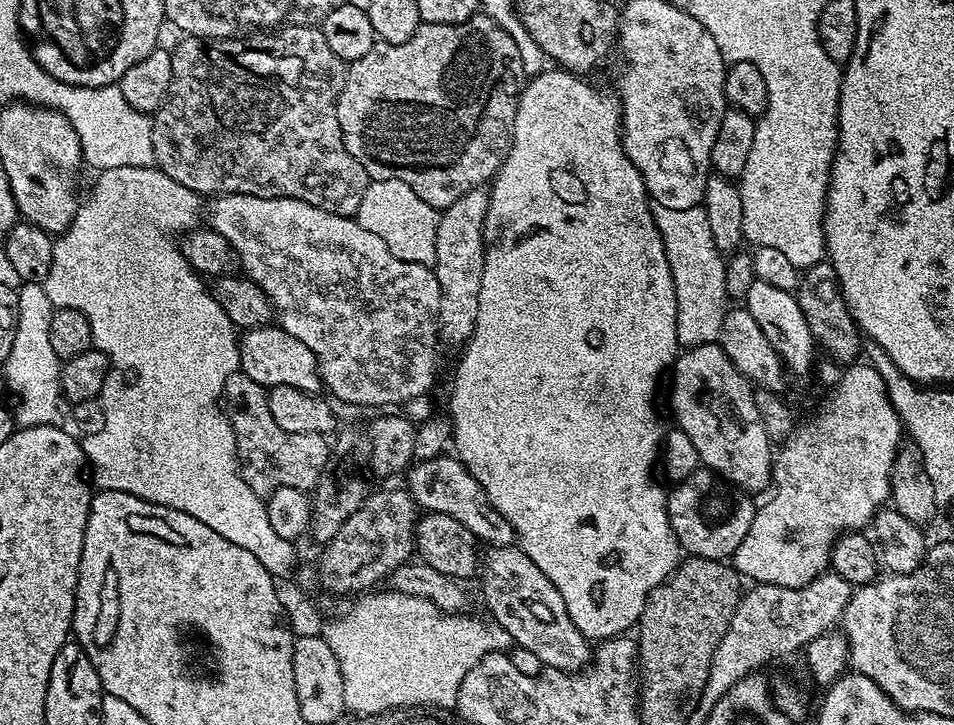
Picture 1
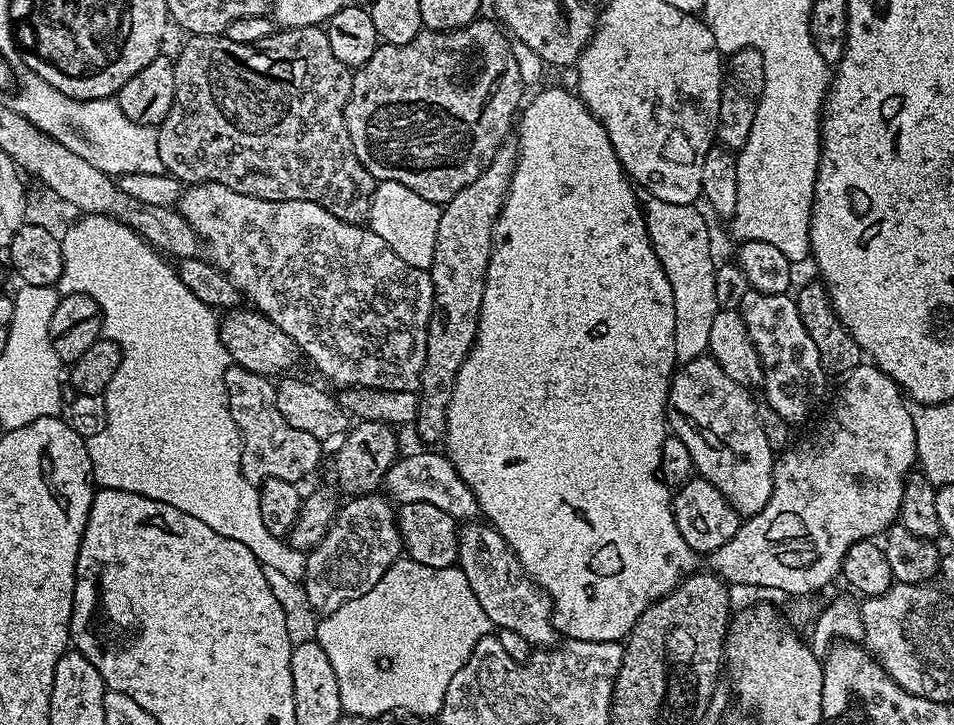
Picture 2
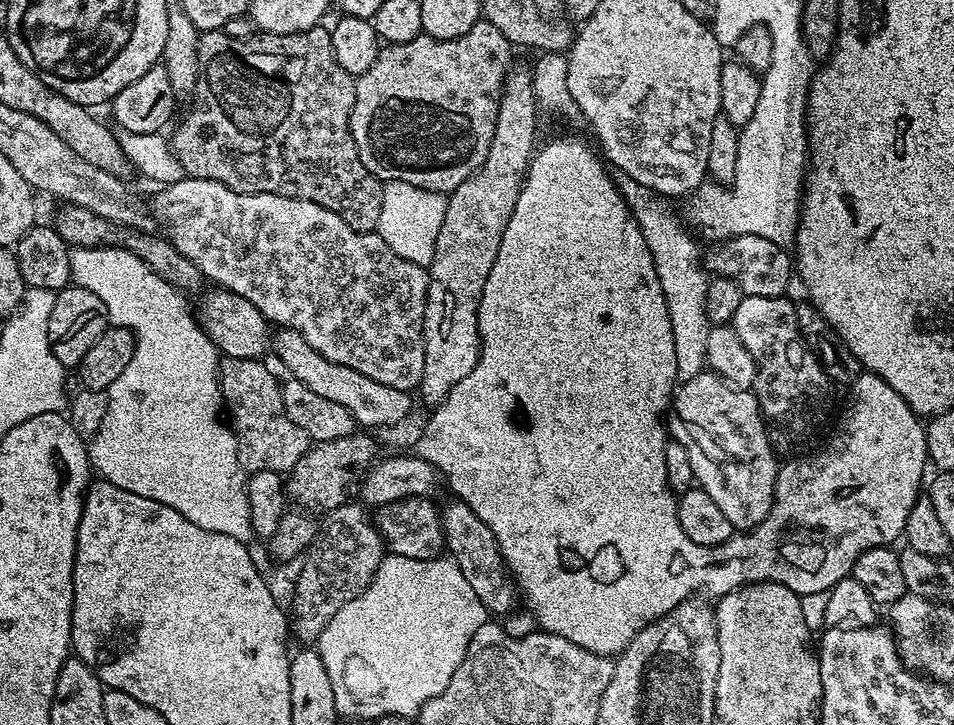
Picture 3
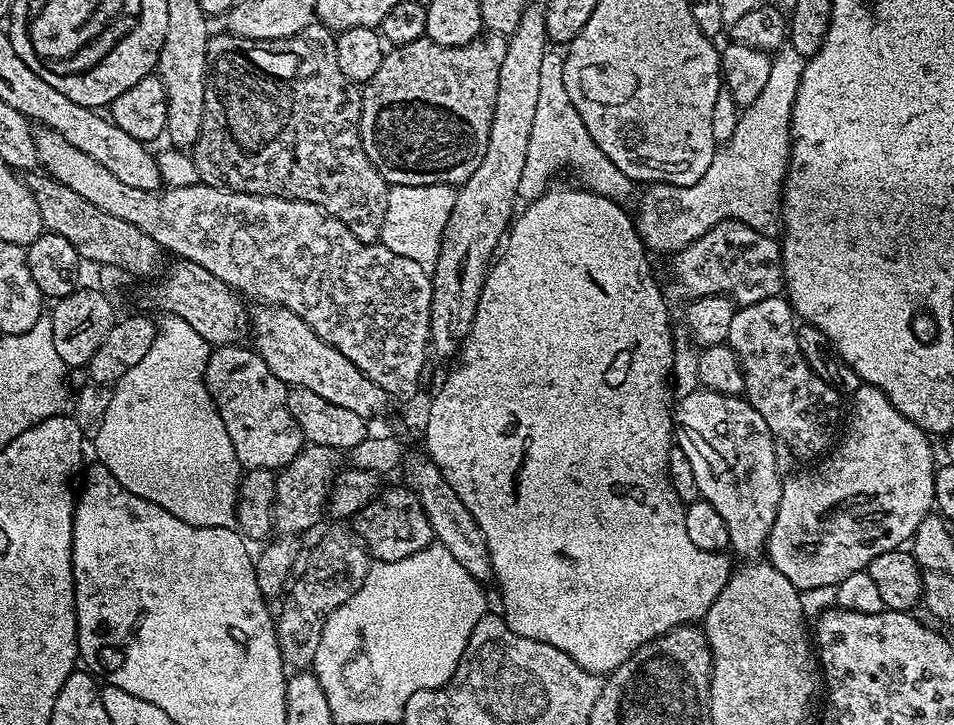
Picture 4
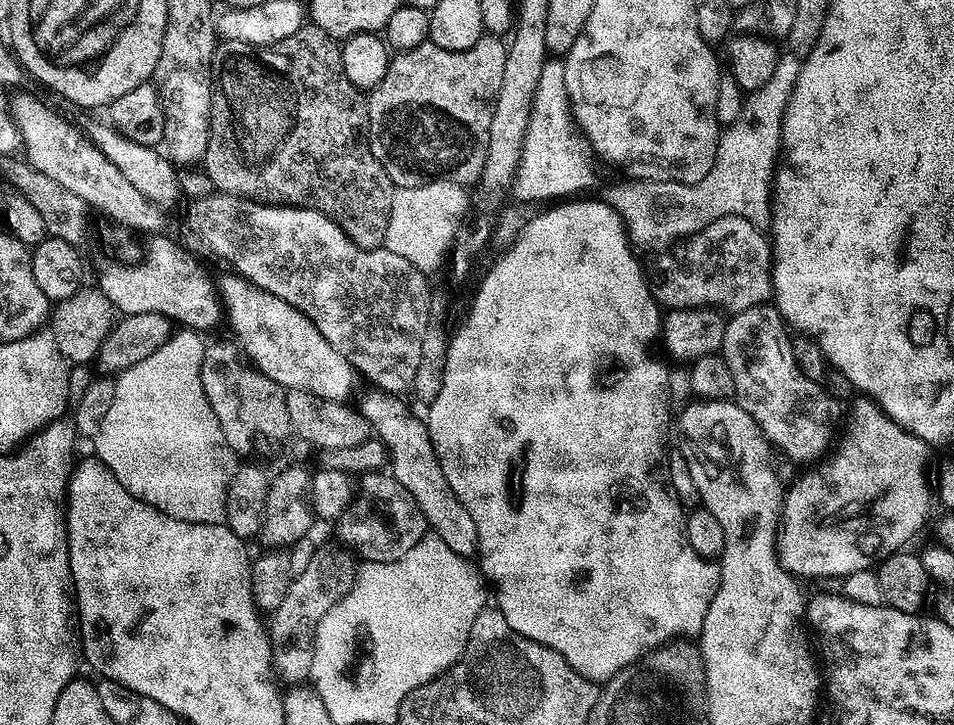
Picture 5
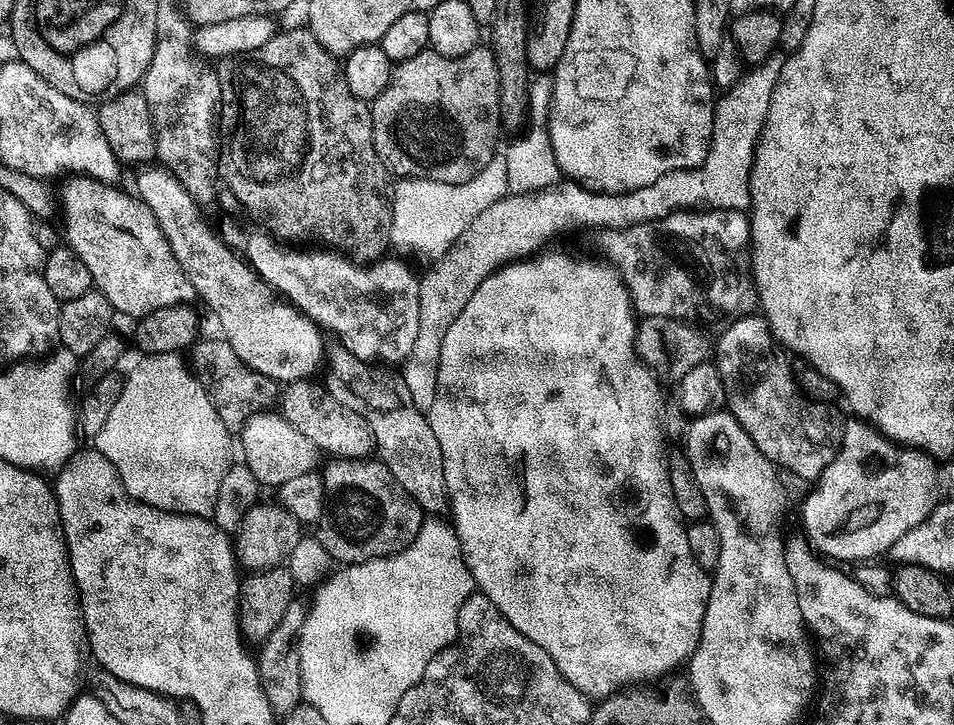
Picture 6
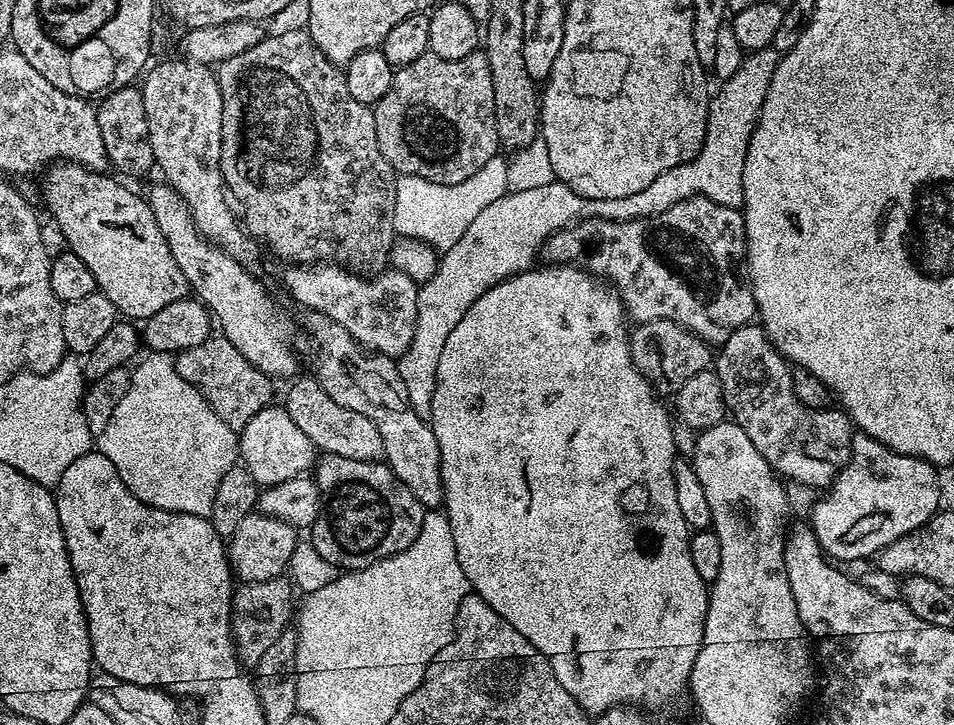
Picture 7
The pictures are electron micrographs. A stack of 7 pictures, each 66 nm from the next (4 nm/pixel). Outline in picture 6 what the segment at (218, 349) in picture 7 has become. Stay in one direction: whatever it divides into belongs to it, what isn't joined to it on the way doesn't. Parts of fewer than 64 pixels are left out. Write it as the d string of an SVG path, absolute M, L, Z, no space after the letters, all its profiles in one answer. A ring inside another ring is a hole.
M203 340L191 349L190 367L206 390L214 410L218 410L218 418L222 418L229 432L239 434L252 416L267 413L277 403L277 381L266 378L266 374L258 374L258 370L248 368L246 362L234 354L227 340Z

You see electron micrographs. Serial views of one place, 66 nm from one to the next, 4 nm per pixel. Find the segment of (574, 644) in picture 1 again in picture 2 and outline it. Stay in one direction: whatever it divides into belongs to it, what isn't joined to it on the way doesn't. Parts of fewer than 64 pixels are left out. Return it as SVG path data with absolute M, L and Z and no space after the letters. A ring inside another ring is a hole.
M464 522L459 525L458 531L460 533L458 567L466 574L466 582L470 582L474 598L478 598L478 606L486 610L486 618L490 618L490 622L497 629L505 628L506 631L521 636L526 643L536 644L532 646L537 649L544 650L555 645L558 633L554 623L552 600L529 578L528 571L522 566L522 562L518 562L514 550L504 541L502 534L498 534L487 522Z

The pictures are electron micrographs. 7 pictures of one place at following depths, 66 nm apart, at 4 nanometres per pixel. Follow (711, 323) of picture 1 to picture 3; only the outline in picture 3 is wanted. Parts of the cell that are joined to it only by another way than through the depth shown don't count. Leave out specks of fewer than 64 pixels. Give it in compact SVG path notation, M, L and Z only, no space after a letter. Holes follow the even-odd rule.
M616 172L613 180L642 230L642 236L646 239L650 256L654 261L659 285L662 286L663 297L666 298L670 326L674 335L677 381L679 383L690 381L705 369L706 339L710 330L710 321L705 310L710 280L702 265L702 248L699 248L694 240L695 235L682 220L680 222L673 210L668 208L669 203L663 197L640 182L634 181L634 178L625 172Z

